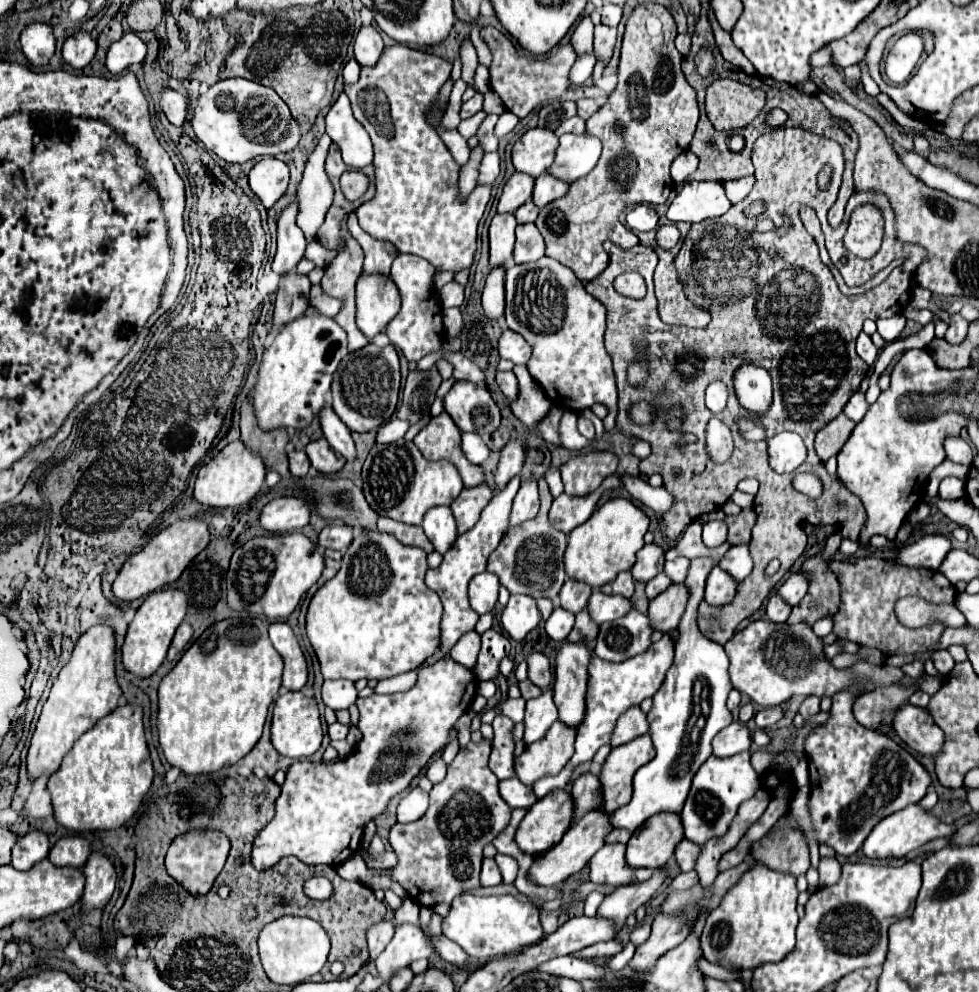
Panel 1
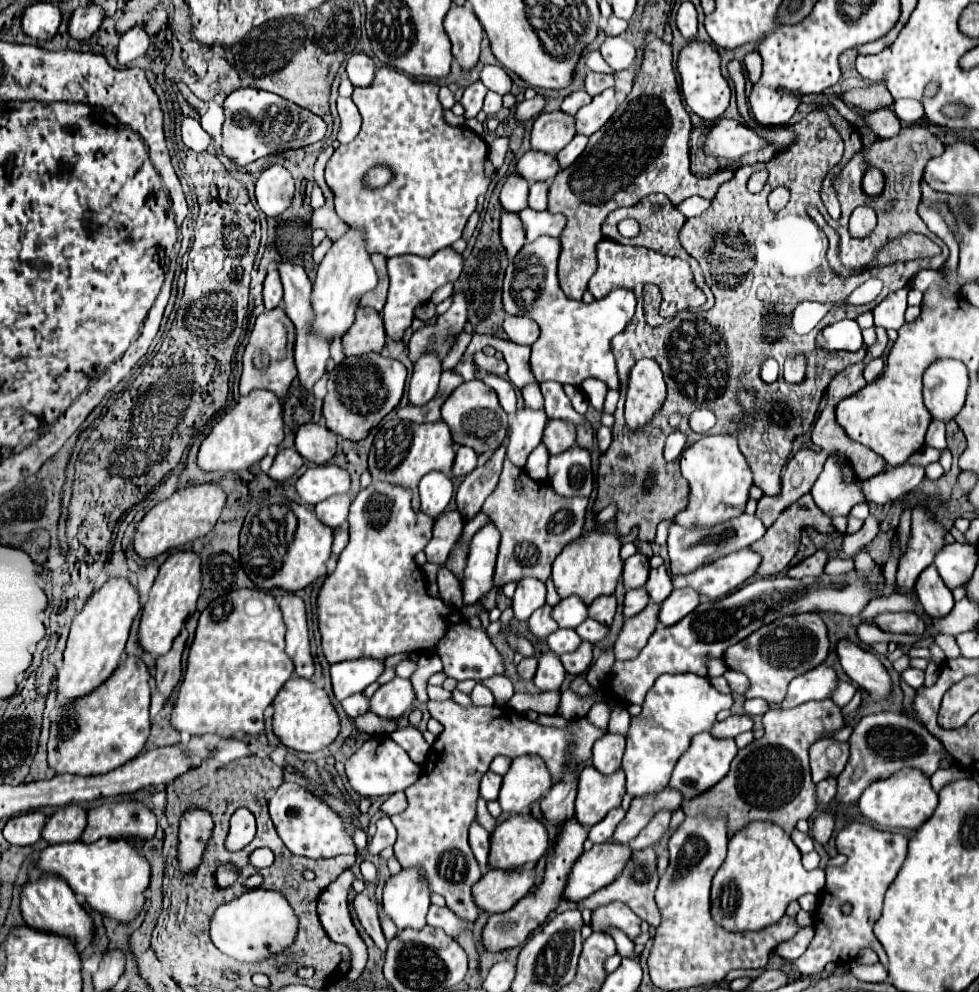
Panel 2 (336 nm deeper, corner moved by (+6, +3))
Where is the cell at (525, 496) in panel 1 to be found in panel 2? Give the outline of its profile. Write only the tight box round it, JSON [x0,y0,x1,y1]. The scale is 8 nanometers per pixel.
[507,409,547,469]

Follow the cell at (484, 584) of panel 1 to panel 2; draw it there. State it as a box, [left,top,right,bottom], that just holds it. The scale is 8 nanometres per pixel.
[461,525,499,606]

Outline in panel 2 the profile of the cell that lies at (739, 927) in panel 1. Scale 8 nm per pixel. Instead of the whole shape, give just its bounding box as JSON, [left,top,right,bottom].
[711,825,825,933]

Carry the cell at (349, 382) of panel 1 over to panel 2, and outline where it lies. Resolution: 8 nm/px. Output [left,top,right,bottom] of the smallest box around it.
[323,353,407,441]

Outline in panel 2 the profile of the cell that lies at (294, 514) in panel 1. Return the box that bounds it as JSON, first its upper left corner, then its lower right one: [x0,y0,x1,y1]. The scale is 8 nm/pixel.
[295,465,351,505]

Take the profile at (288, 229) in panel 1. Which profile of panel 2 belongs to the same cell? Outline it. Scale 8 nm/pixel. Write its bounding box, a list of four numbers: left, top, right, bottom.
[263,267,283,309]

